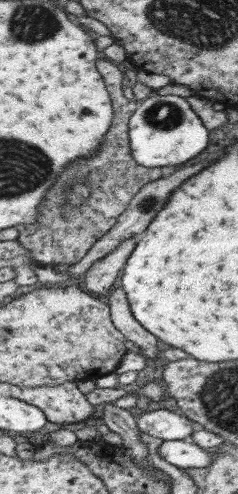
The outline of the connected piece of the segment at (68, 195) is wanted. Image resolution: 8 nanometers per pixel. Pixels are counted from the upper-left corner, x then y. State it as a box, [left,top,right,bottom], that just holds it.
[17,58,170,266]

